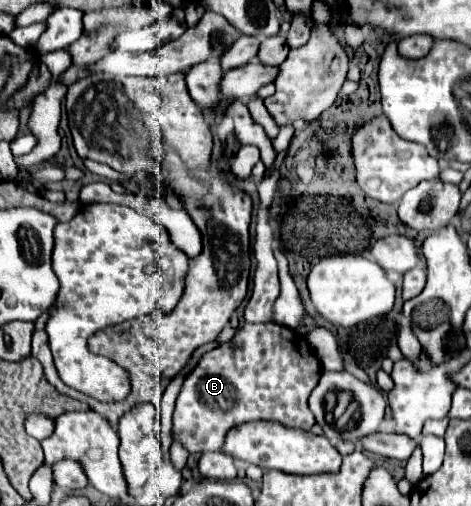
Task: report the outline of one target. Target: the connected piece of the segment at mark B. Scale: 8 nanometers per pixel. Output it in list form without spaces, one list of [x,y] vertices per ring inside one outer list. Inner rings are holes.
[[[245,324],[237,334],[203,354],[197,368],[185,378],[181,394],[173,412],[173,438],[177,438],[189,452],[221,450],[227,430],[253,420],[275,420],[287,428],[309,430],[315,418],[307,406],[311,390],[321,378],[319,360],[303,334],[281,324]]]

